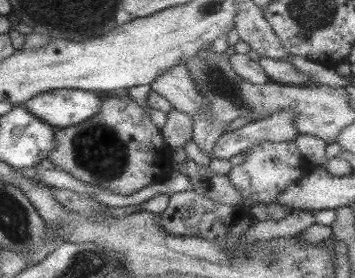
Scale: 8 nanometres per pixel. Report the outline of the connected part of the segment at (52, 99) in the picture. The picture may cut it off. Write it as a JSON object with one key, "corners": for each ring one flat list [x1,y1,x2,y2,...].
{"corners":[[55,89,30,98,25,104,39,120,54,128,78,125,101,110,103,99,96,92,81,89]]}

